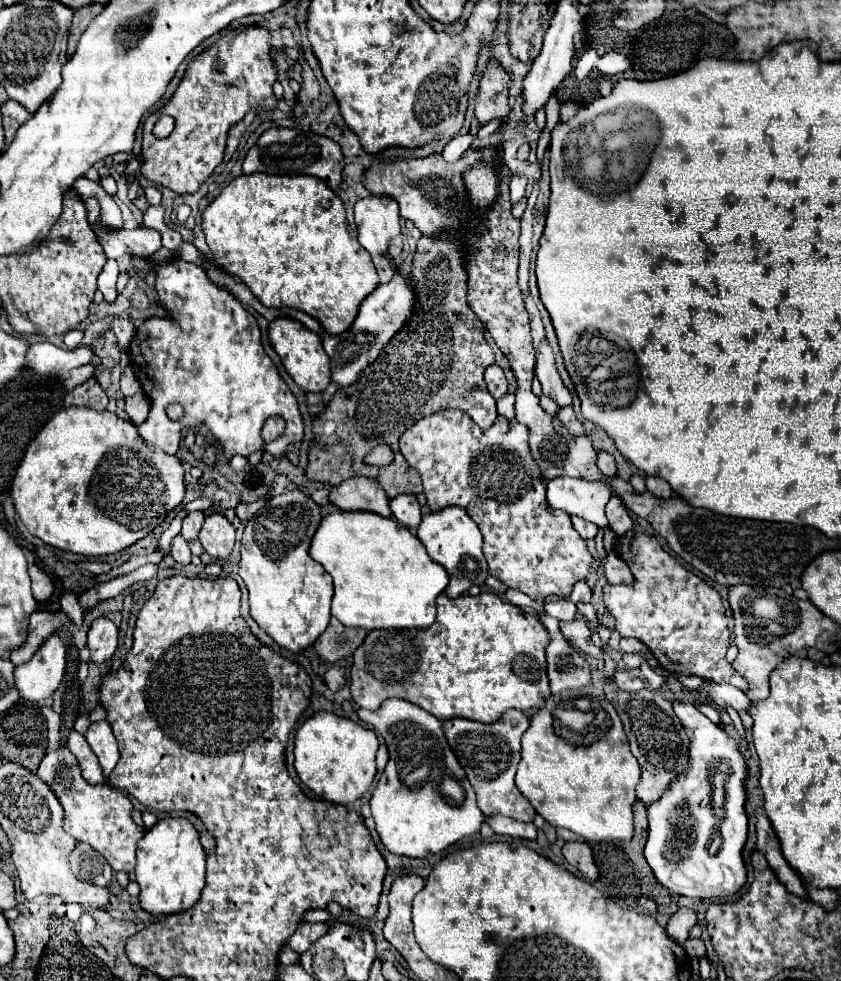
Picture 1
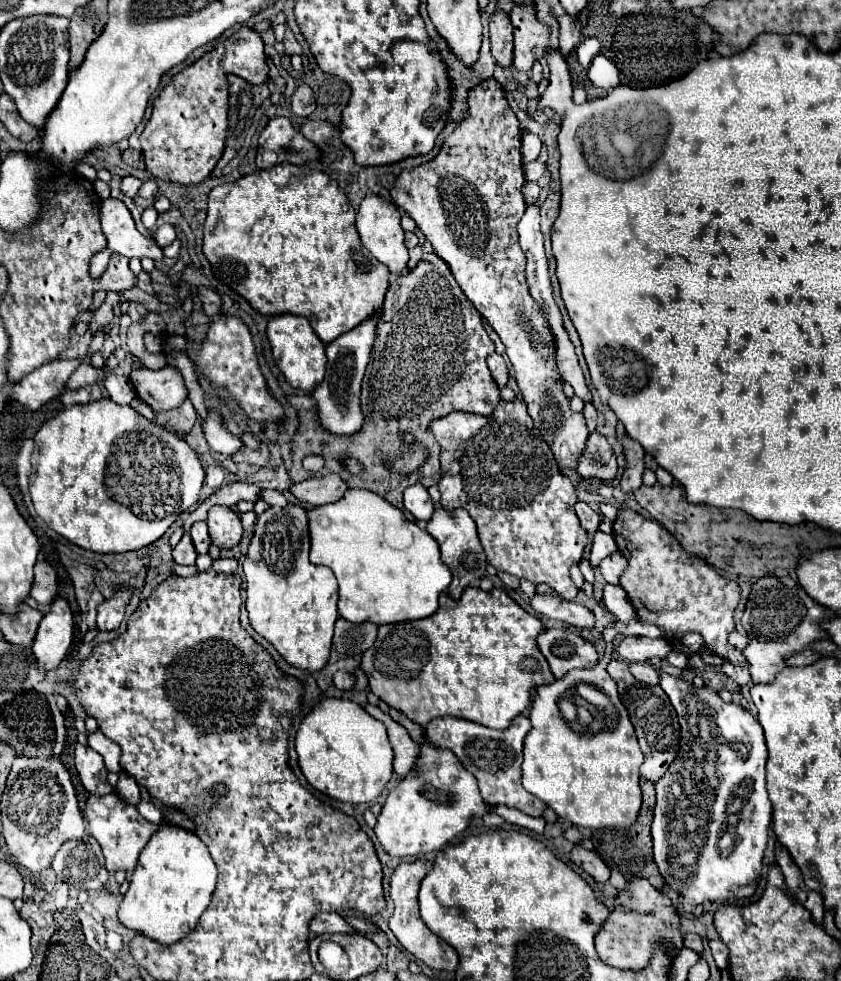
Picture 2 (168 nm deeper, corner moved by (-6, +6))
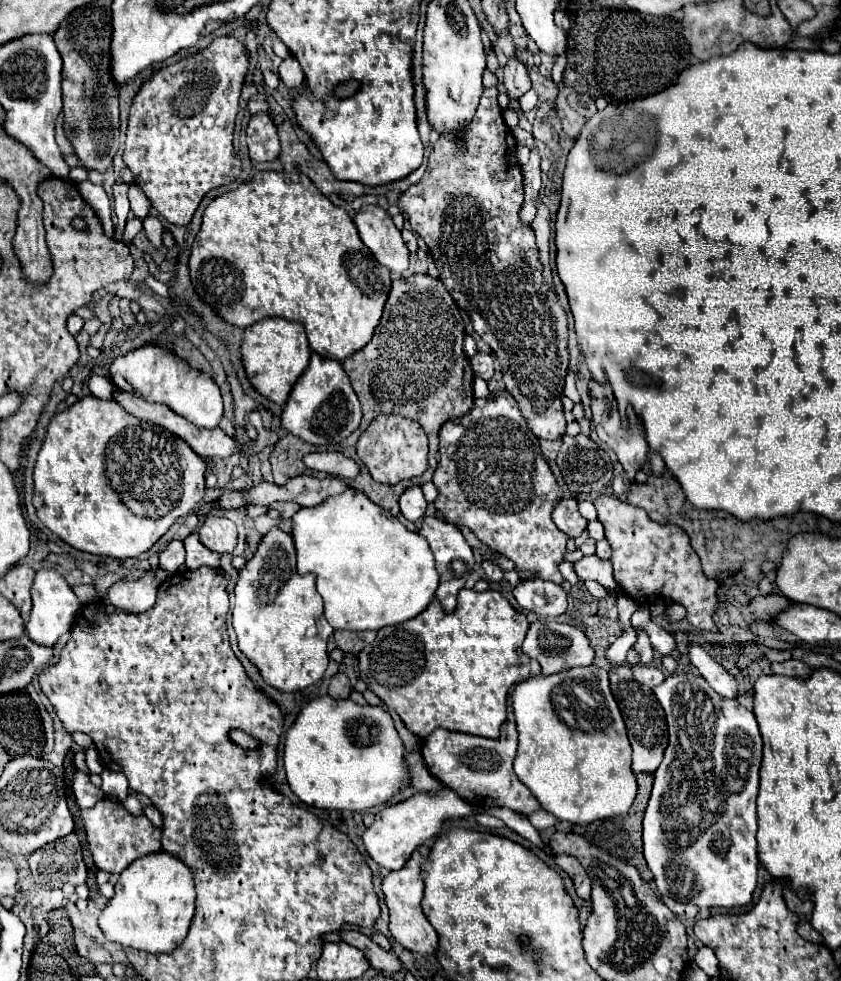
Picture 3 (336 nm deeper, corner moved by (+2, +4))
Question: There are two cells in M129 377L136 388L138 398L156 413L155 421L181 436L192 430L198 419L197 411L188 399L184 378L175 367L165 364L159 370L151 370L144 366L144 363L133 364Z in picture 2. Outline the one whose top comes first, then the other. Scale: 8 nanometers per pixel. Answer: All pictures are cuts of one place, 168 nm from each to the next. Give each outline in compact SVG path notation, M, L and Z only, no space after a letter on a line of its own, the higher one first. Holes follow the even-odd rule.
M144 363L133 364L129 377L138 398L146 402L155 413L175 410L188 399L182 374L170 365L151 370Z
M187 399L175 410L167 413L156 413L155 421L174 433L184 436L192 430L198 419L197 411L191 400Z

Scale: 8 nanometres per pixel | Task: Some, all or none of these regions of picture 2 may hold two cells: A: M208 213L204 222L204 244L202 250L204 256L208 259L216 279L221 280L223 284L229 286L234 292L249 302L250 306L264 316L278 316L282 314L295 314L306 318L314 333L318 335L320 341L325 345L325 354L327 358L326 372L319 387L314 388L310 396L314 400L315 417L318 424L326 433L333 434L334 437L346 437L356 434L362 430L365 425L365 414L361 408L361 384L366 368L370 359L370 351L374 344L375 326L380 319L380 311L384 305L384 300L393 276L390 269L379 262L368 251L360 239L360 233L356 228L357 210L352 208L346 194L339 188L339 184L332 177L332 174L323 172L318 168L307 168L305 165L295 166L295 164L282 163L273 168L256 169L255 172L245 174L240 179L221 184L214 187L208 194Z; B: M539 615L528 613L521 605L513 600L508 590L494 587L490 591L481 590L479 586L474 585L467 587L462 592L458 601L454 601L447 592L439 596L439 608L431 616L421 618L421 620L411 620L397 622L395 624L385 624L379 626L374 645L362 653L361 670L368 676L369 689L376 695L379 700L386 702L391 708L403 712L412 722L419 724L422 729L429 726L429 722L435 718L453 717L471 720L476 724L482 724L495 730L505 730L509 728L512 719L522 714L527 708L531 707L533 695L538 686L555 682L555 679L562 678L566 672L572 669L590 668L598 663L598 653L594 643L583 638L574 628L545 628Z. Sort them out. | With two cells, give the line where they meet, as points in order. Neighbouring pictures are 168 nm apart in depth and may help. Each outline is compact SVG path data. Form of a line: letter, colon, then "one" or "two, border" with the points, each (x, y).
A: two, border (379, 312), (352, 329), (325, 345)
B: two, border (545, 628), (536, 637), (536, 644), (537, 649), (545, 657), (549, 669), (555, 678)

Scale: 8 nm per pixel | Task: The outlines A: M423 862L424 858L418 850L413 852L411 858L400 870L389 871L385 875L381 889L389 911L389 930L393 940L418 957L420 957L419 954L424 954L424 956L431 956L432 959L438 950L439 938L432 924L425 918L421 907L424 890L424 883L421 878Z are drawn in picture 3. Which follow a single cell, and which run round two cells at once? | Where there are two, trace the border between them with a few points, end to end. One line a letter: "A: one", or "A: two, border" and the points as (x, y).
A: one

